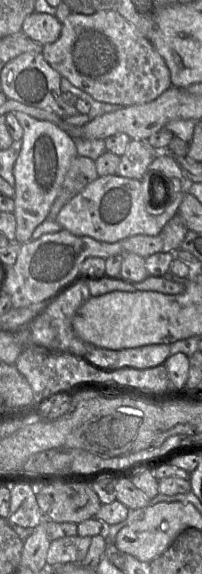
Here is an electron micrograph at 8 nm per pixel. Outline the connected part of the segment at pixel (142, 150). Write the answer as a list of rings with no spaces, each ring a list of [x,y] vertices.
[[[131,139],[125,153],[121,156],[115,175],[141,179],[155,153],[146,141]]]

